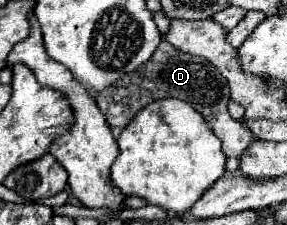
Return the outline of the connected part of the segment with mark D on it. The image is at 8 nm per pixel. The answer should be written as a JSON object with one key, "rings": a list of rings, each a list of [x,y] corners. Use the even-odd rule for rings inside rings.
{"rings":[[[162,39],[152,59],[138,67],[134,75],[126,75],[126,79],[120,79],[120,83],[114,83],[114,87],[106,87],[106,91],[100,91],[96,95],[96,105],[102,109],[112,129],[124,129],[142,107],[166,97],[178,97],[194,105],[194,109],[206,117],[212,131],[222,141],[222,151],[226,153],[226,157],[240,157],[242,151],[246,151],[248,143],[256,141],[254,135],[240,121],[232,121],[226,109],[230,101],[230,89],[220,71],[200,57],[192,57],[178,51],[176,47],[166,43],[166,39]]]}

